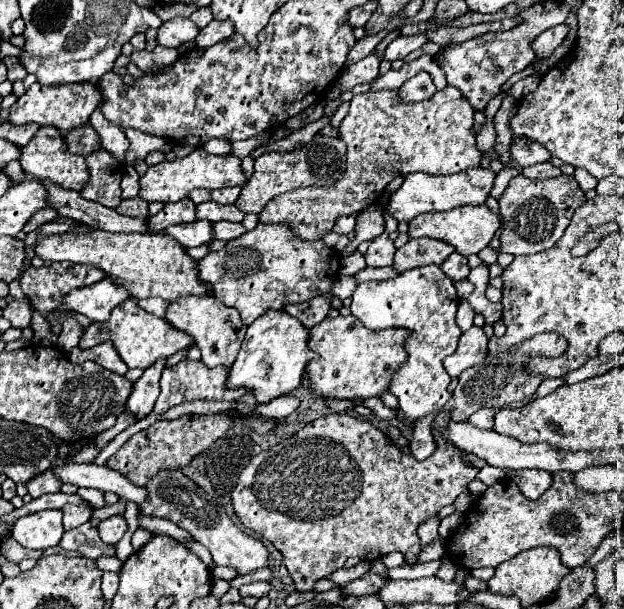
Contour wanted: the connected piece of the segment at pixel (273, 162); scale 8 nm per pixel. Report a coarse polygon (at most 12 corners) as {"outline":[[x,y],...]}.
{"outline":[[342,139],[264,153],[236,207],[260,213],[286,191],[332,185],[346,167]]}

